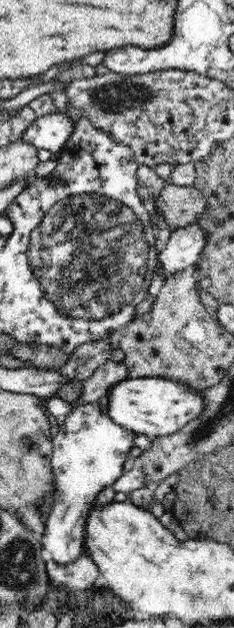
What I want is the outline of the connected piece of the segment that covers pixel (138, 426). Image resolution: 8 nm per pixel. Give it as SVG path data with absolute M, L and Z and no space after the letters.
M129 378L110 386L107 400L114 421L135 434L149 438L174 435L187 423L197 421L207 410L205 390L179 380L163 378Z

